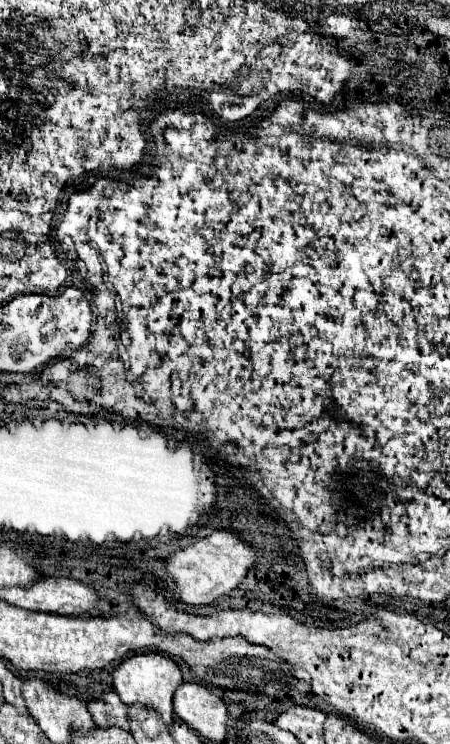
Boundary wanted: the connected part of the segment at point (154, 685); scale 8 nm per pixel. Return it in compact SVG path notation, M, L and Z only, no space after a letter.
M144 653L144 655L134 655L130 659L126 659L122 665L118 665L118 669L114 671L114 691L118 693L118 697L122 699L122 703L126 705L146 705L146 707L154 707L154 711L162 717L162 721L166 725L174 723L174 691L184 683L182 679L182 671L176 665L176 661L172 661L166 655L160 653Z

